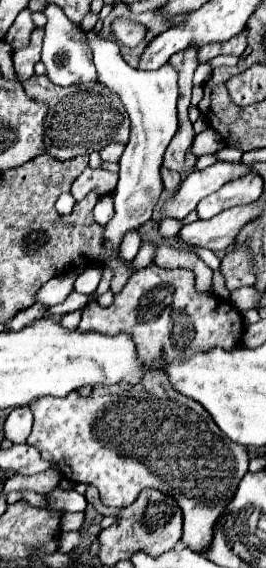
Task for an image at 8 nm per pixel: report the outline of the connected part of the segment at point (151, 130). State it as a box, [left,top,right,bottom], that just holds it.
[87,31,179,251]

